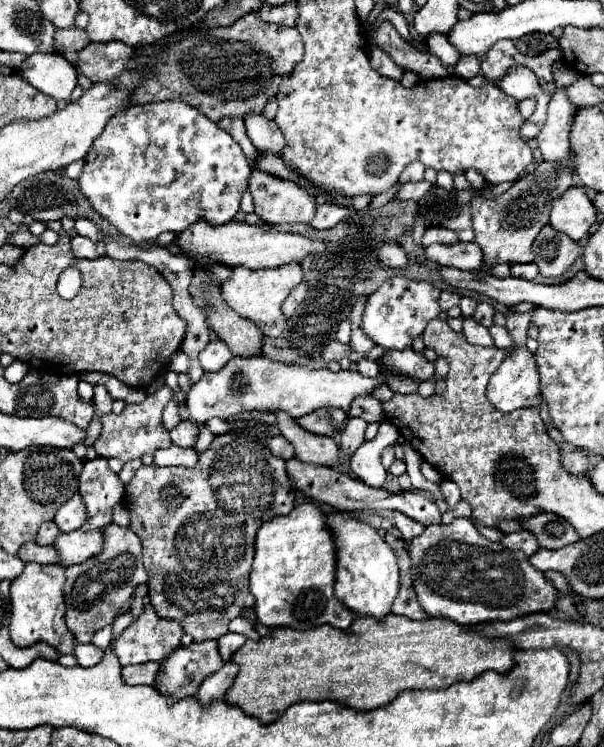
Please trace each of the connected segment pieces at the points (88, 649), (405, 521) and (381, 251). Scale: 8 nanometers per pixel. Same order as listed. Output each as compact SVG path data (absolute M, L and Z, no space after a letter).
M76 642L74 656L76 656L76 660L78 660L80 666L94 666L94 664L98 664L102 660L104 650L98 648L98 646L94 646L94 644L86 644L84 646L84 644Z
M394 512L394 524L400 530L402 540L406 540L406 542L414 540L416 536L420 536L424 532L424 528L420 528L420 524L416 520L412 520L412 518L408 518L408 516L400 514L400 512Z
M382 242L378 248L378 264L382 268L406 268L410 260L398 242Z

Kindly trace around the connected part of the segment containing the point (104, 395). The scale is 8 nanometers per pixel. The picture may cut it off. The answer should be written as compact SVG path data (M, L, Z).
M94 384L94 404L96 404L96 424L100 424L100 416L112 410L112 396L104 384Z

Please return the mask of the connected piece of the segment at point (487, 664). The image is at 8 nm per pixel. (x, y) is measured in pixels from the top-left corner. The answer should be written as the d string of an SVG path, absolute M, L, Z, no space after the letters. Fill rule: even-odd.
M388 614L384 616L380 622L376 618L370 618L370 616L358 616L350 628L346 630L336 630L328 624L324 626L316 626L316 628L310 628L310 630L294 630L294 628L270 628L268 636L260 638L260 640L246 640L246 644L242 648L238 648L234 654L232 654L232 662L236 662L240 666L238 674L236 674L236 680L234 684L230 686L230 690L226 692L226 702L232 704L232 706L238 706L244 710L244 714L248 716L254 716L258 718L262 724L270 724L276 720L276 716L284 714L286 708L290 708L292 704L296 702L324 702L324 700L334 700L334 702L340 702L344 706L350 706L354 710L360 710L360 712L368 712L368 710L376 710L380 706L386 706L388 702L392 702L402 690L442 690L442 688L448 688L452 686L454 682L462 682L462 680L474 680L476 676L480 676L482 672L486 670L494 670L494 672L508 672L512 666L514 666L514 646L508 642L508 640L492 640L492 638L486 638L482 632L468 632L464 626L448 620L448 618L430 618L430 620L410 620L410 618L404 618L404 616L396 616L396 614Z

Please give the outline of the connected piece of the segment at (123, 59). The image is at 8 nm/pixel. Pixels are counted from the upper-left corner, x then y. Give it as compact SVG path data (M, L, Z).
M92 42L90 46L86 46L80 52L78 70L94 82L112 82L130 64L132 56L134 56L134 48L130 48L126 44Z

